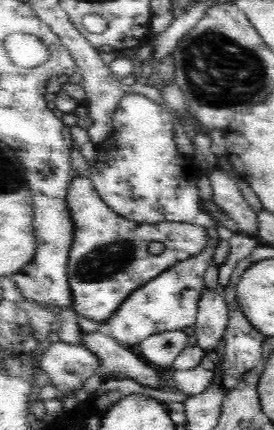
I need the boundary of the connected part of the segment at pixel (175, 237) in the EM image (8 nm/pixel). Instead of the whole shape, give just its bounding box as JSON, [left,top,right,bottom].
[66,175,205,323]

